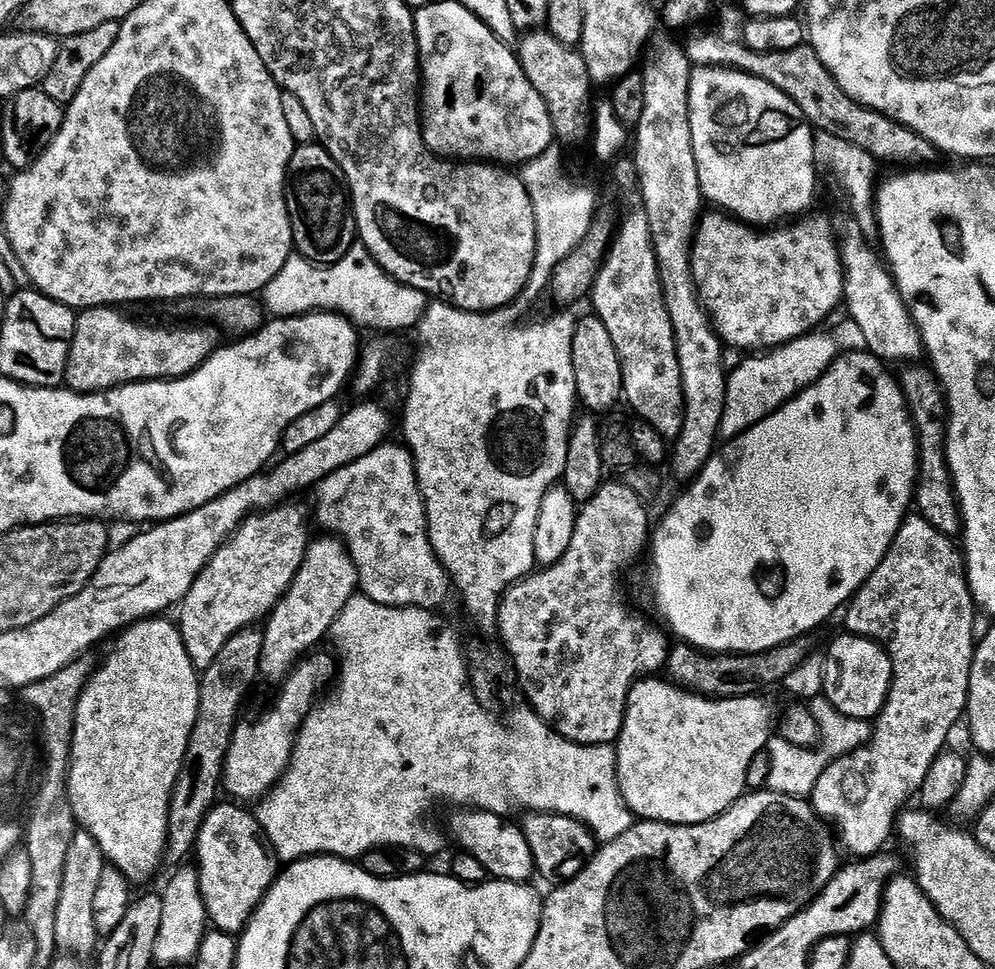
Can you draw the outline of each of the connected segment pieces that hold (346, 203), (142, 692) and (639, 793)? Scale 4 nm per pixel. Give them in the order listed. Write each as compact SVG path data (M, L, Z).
M313 142L297 147L288 164L286 195L292 219L292 243L299 255L321 264L333 264L357 243L356 221L344 172L323 144Z
M149 618L147 620L138 620L134 624L129 624L127 628L123 629L115 637L116 645L112 648L112 653L104 660L104 665L97 667L95 671L92 672L88 679L88 683L85 685L84 689L81 691L80 698L76 704L76 717L73 722L73 734L72 734L72 752L71 760L68 766L68 800L70 806L73 808L73 814L75 819L78 821L79 827L89 832L92 837L98 842L98 846L104 852L104 859L113 868L117 868L122 875L126 876L129 881L136 882L136 880L146 880L148 879L156 870L156 867L161 867L162 861L164 859L164 849L168 846L168 811L172 805L172 791L176 788L176 783L180 777L180 771L184 769L184 759L186 758L186 750L188 749L188 743L192 737L192 731L196 725L196 719L200 713L200 678L201 673L198 671L195 664L193 664L190 654L186 650L184 645L184 639L180 633L179 627L175 623L172 624L168 618Z
M645 678L637 680L628 695L628 709L624 712L624 725L620 731L620 739L616 741L616 773L620 783L620 793L628 803L633 817L641 821L656 820L659 824L701 824L707 820L713 820L716 816L721 816L731 804L735 804L741 796L745 795L748 784L748 771L752 768L752 763L756 760L756 755L760 751L769 747L774 736L774 720L772 724L772 708L763 699L763 695L739 696L729 700L709 700L705 696L697 696L690 692L677 688L674 684L660 678Z

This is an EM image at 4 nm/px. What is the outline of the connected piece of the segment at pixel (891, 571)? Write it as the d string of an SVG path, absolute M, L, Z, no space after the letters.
M912 514L905 519L904 525L898 530L898 534L894 538L891 550L886 554L886 558L882 558L882 562L870 574L868 581L864 583L852 597L847 605L846 613L848 612L848 628L847 631L853 636L864 636L867 640L875 640L881 645L888 657L892 660L892 688L888 691L888 703L884 706L884 711L880 713L874 724L872 740L869 741L864 748L857 752L851 752L848 755L833 759L831 763L825 767L824 773L818 778L818 782L814 786L810 803L812 808L825 820L828 824L833 824L836 827L836 832L840 835L840 840L844 843L844 848L849 852L849 857L852 858L867 858L875 856L885 851L884 843L888 839L893 839L894 829L897 819L905 807L904 804L912 795L914 797L921 791L924 779L931 772L931 767L939 758L940 754L945 751L944 743L948 740L948 735L956 728L956 723L965 719L967 710L968 691L970 690L970 674L972 658L976 652L977 643L974 636L974 624L978 621L978 609L972 599L970 590L968 589L968 581L965 579L962 572L962 556L952 545L953 541L944 533L939 532L934 526L930 526L930 522L925 520L919 514Z

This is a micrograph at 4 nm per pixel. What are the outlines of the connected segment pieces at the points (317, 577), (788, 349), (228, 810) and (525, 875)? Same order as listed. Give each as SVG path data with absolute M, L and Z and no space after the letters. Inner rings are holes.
M329 537L315 539L309 545L298 574L269 615L262 632L261 671L271 670L274 674L285 675L308 651L315 649L323 637L325 639L331 633L333 623L345 609L346 603L357 595L360 572L356 563L341 539Z
M844 318L833 332L824 331L809 332L807 336L799 336L779 348L749 355L752 356L749 360L742 361L736 369L728 372L726 406L720 423L720 435L725 441L735 440L762 422L762 418L774 414L782 405L805 392L811 384L819 382L828 367L843 353L866 349L866 338L851 318Z
M217 803L202 822L194 847L194 860L196 858L201 898L211 927L217 932L238 934L276 881L278 860L262 839L255 815L239 803L227 803Z
M460 810L455 813L457 816L452 820L452 836L461 844L463 851L474 857L482 864L488 872L489 877L497 880L513 880L515 884L523 884L531 881L534 876L534 865L530 846L526 842L523 832L515 823L507 824L509 821L502 816L495 816L493 812L481 812L479 810Z

